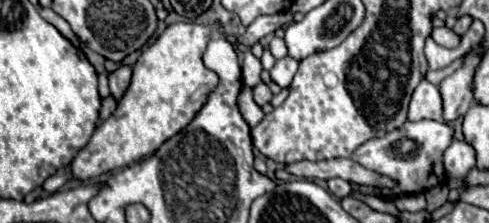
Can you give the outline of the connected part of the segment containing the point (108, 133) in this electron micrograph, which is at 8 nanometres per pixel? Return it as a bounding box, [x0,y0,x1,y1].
[70,22,216,180]

